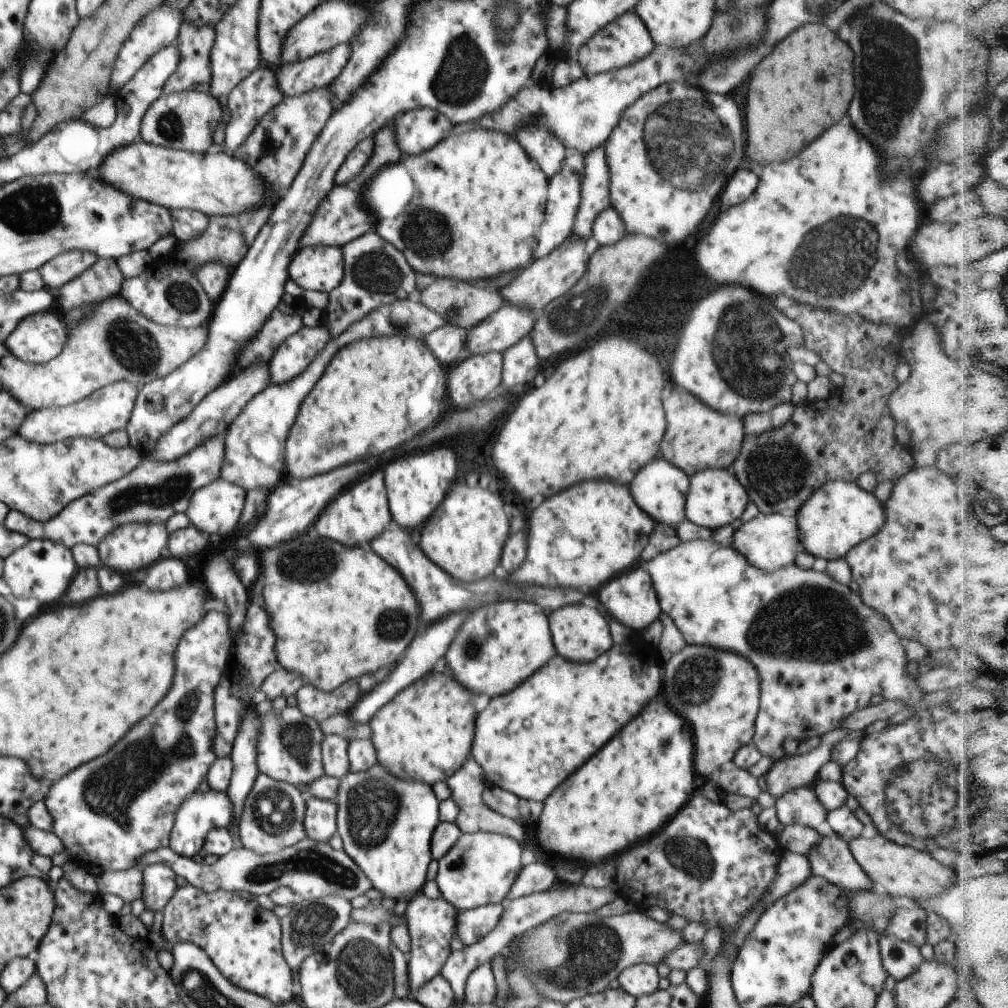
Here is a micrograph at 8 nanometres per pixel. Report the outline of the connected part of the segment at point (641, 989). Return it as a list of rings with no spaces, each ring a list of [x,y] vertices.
[[[640,963],[625,968],[617,979],[619,986],[636,999],[652,994],[659,989],[660,976],[658,975],[657,965]]]

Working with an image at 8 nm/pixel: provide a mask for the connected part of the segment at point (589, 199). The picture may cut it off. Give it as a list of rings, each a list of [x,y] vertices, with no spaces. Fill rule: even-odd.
[[[604,147],[585,154],[581,199],[573,224],[573,234],[583,241],[592,237],[597,216],[610,206],[609,168]]]

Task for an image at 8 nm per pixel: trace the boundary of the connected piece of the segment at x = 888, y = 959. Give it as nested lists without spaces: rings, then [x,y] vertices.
[[[884,933],[879,936],[879,947],[886,972],[897,981],[915,973],[928,954],[925,949]]]

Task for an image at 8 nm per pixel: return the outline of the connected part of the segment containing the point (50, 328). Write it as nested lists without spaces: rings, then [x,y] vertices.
[[[44,311],[21,320],[3,343],[24,362],[44,363],[62,352],[67,335],[62,320],[52,312]]]

